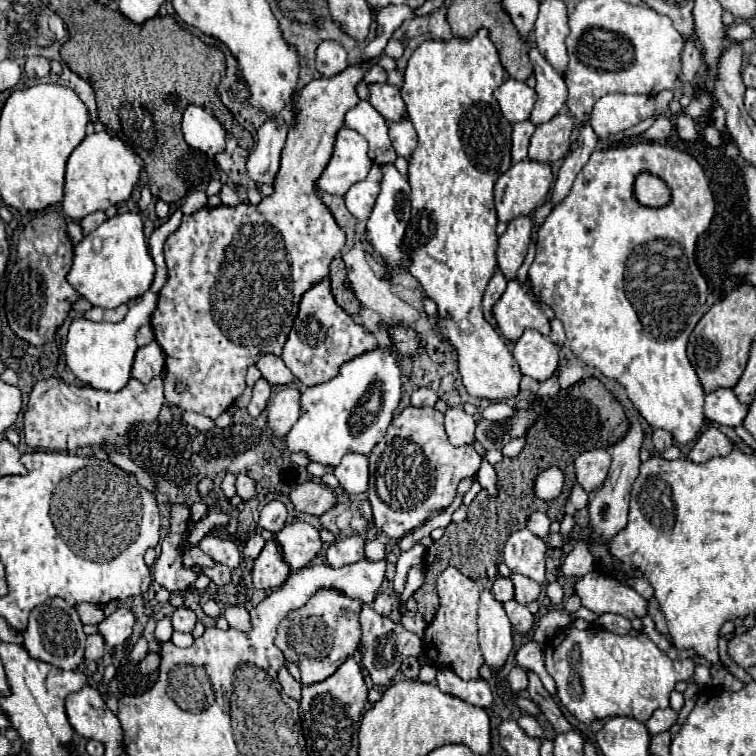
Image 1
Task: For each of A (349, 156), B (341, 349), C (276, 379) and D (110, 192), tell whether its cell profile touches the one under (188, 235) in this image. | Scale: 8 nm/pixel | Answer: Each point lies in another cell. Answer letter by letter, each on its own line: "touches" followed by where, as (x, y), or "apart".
A: touches (328, 161)
B: touches (298, 312)
C: touches (267, 353)
D: apart

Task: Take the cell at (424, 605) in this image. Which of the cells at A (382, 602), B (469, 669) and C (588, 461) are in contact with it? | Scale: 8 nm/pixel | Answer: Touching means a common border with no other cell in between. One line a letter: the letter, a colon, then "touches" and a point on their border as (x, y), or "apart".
A: apart
B: touches (437, 591)
C: touches (579, 455)

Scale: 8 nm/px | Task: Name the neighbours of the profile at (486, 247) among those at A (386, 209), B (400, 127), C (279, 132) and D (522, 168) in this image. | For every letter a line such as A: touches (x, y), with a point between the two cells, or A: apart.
A: touches (407, 223)
B: touches (416, 133)
C: apart
D: touches (493, 192)

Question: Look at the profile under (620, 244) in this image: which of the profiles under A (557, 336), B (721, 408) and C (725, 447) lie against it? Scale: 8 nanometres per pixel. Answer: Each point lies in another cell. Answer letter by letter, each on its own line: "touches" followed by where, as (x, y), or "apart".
A: touches (563, 329)
B: touches (703, 408)
C: touches (697, 439)

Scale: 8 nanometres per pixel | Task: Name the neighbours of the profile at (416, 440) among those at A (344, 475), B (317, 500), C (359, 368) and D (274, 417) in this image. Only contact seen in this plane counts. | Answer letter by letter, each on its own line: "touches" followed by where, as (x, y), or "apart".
A: touches (369, 473)
B: apart
C: touches (383, 437)
D: apart

